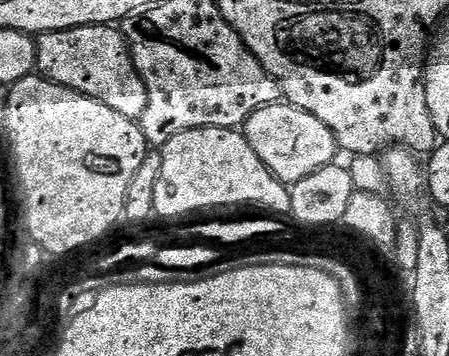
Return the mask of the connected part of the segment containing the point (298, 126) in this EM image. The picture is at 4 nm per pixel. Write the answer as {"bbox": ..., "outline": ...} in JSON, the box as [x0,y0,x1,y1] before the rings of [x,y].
{"bbox":[245,102,337,186],"outline":[[[286,102],[258,108],[247,120],[245,135],[257,158],[261,158],[267,169],[288,186],[336,159],[337,145],[329,126],[325,126],[321,118],[313,118],[313,114]]]}

